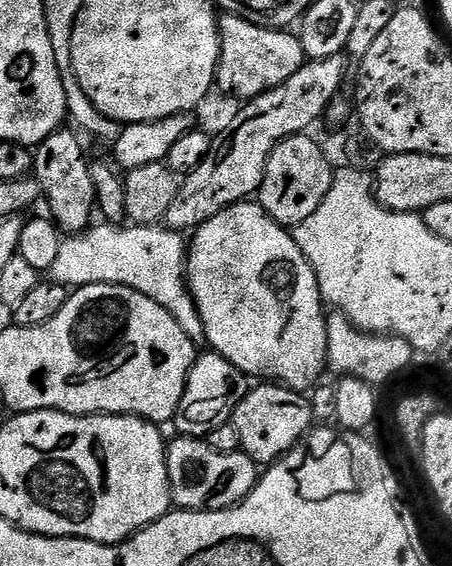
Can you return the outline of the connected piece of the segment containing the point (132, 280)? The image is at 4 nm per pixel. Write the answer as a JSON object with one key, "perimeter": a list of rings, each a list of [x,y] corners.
{"perimeter":[[[99,224],[63,240],[56,263],[48,270],[52,280],[67,287],[108,283],[140,291],[140,295],[148,295],[152,303],[160,303],[180,323],[184,335],[192,339],[195,347],[205,346],[204,327],[186,279],[187,238],[165,227],[139,225],[126,229],[117,224]]]}

